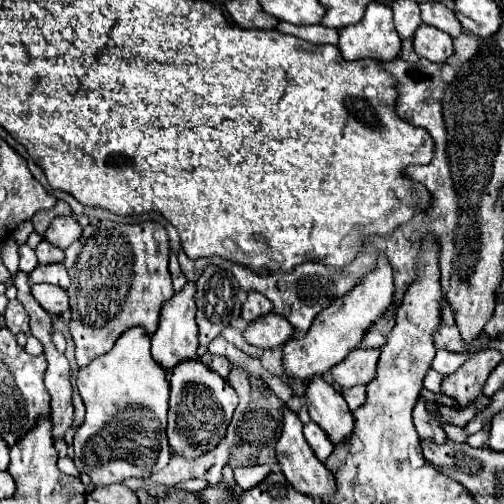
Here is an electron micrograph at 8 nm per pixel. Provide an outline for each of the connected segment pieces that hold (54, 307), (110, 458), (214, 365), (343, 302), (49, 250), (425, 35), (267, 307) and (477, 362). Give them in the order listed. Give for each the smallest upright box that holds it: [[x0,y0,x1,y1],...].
[[31,284,69,314],[75,326,171,486],[201,354,231,378],[283,254,393,380],[37,240,65,264],[413,24,453,64],[241,290,273,322],[441,350,501,410]]

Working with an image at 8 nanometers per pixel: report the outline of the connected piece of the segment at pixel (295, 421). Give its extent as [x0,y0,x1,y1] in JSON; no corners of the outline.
[275,406,335,502]

